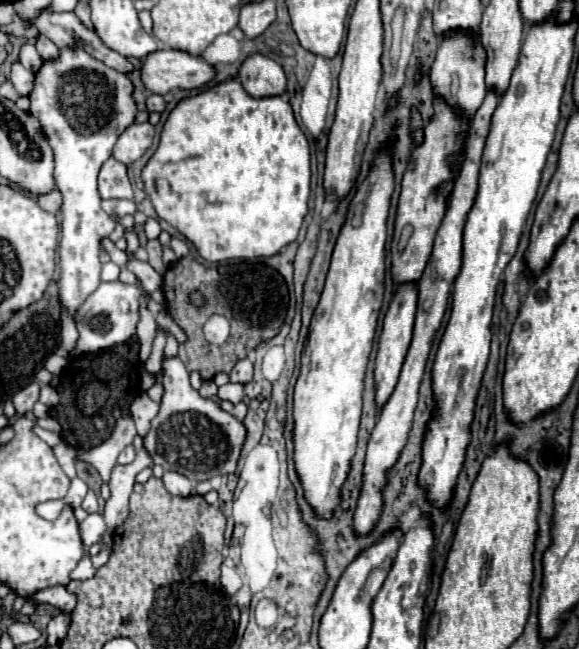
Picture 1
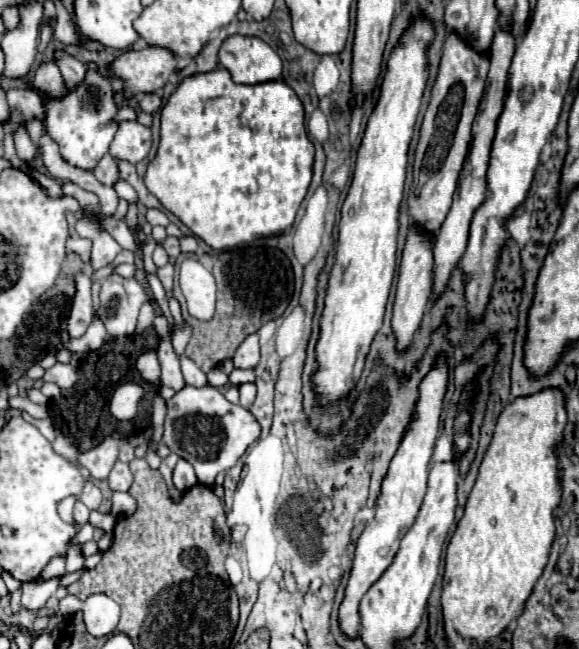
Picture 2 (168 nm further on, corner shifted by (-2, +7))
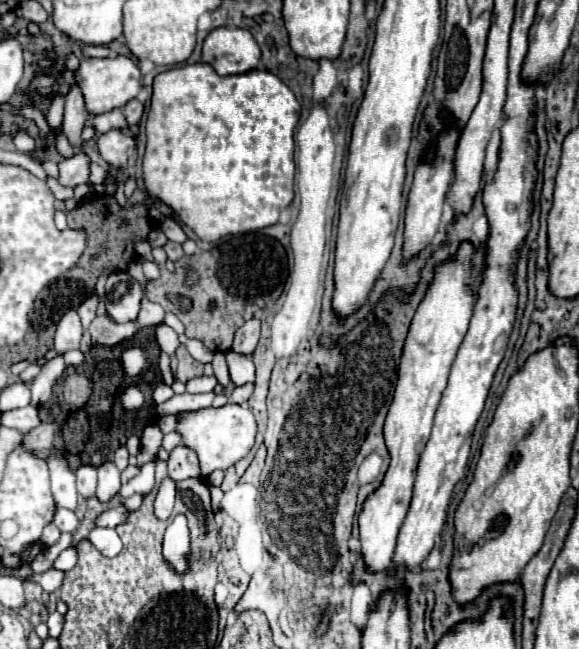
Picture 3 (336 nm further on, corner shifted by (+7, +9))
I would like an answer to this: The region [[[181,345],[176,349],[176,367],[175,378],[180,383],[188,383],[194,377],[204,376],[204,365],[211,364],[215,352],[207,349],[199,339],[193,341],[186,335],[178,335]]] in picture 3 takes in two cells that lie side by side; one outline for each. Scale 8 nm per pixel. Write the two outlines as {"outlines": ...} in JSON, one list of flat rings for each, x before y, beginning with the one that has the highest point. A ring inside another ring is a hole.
{"outlines":[[[178,335,179,341,182,345,185,345,185,348,189,351,189,354,203,365,207,365,207,363,211,364,213,361,213,357,215,357,215,352,207,349,199,339,194,339,193,341,190,338,186,337,186,335]],[[181,344,180,347,176,349,175,356,178,362,175,378,179,380,180,383,186,384,194,377,204,376,203,363,193,359,189,351,185,348,185,345]]]}

